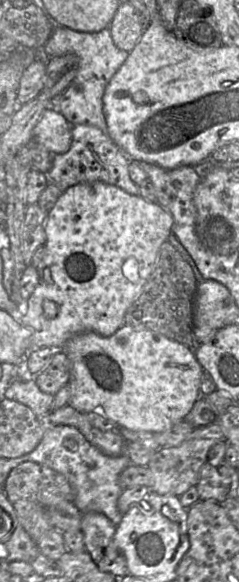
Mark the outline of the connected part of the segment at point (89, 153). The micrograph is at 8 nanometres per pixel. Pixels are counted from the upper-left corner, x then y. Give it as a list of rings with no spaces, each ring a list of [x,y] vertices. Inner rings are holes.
[[[91,125],[72,126],[72,144],[63,154],[53,155],[53,166],[46,178],[49,184],[56,185],[62,191],[84,182],[104,182],[115,185],[131,195],[140,195],[139,186],[130,178],[128,172],[129,162],[132,160],[99,128]]]

